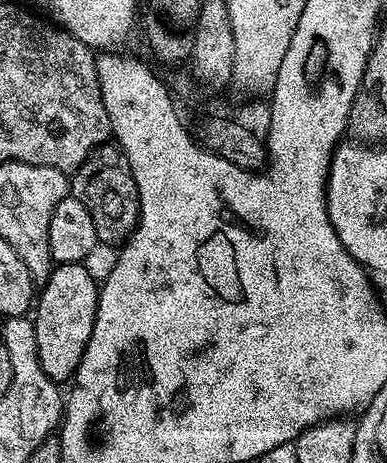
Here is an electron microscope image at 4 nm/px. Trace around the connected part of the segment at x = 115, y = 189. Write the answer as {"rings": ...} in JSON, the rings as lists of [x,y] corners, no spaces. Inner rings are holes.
{"rings":[[[114,143],[102,144],[100,148],[91,151],[89,158],[85,158],[85,162],[81,162],[81,166],[76,168],[70,177],[69,192],[70,195],[77,198],[77,202],[81,202],[81,206],[85,206],[85,210],[89,210],[89,218],[93,218],[93,230],[97,230],[100,245],[122,245],[127,237],[131,235],[132,230],[135,229],[135,223],[139,221],[137,182],[133,182],[133,170],[125,158],[123,149]]]}

